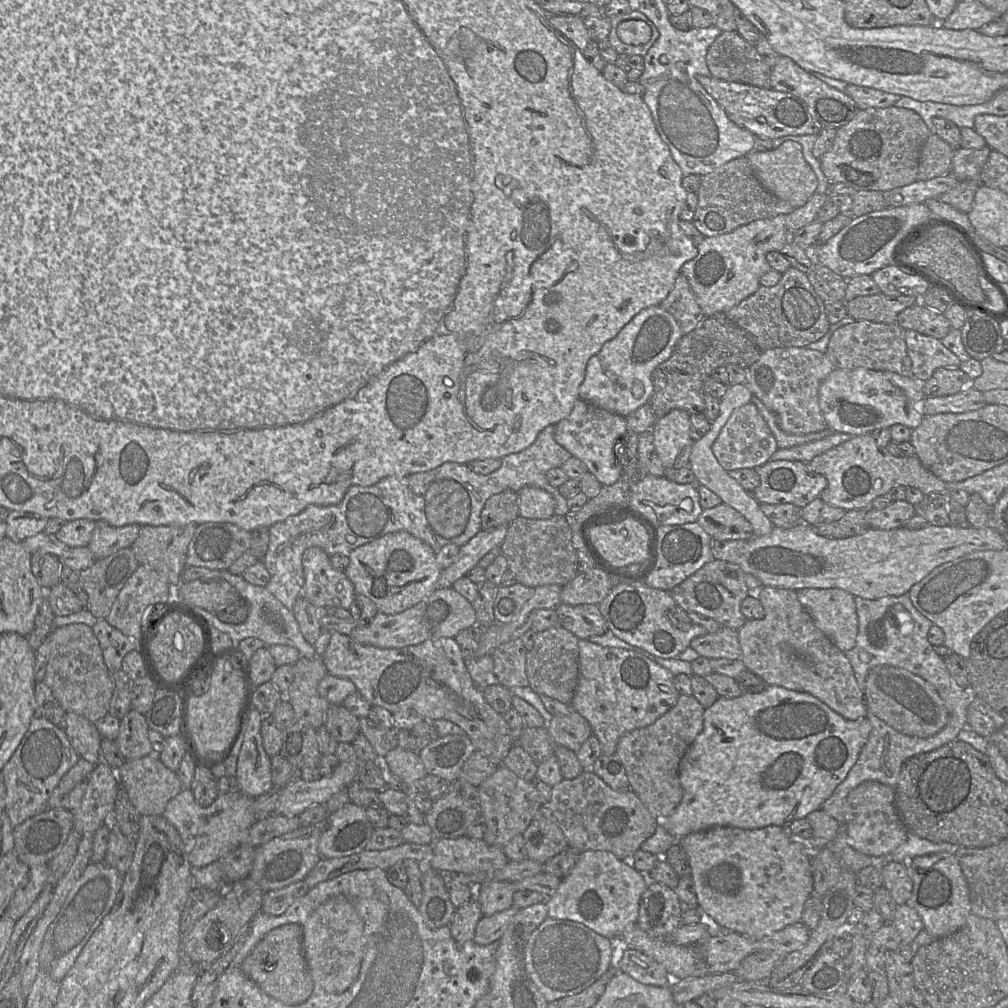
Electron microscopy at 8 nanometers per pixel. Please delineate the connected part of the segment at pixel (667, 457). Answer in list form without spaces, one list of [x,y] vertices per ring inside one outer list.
[[[673,409],[657,418],[651,428],[654,446],[665,468],[689,465],[694,440],[691,438],[691,414]]]

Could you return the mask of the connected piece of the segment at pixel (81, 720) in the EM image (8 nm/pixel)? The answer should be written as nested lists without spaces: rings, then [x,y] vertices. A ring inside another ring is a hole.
[[[66,712],[65,720],[66,735],[79,757],[95,764],[102,760],[100,749],[102,736],[95,723],[74,712]]]

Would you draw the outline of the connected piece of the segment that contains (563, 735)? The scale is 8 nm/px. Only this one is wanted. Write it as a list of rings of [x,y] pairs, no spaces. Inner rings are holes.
[[[576,711],[564,716],[552,716],[546,728],[556,745],[577,752],[582,744],[593,735],[588,721]]]

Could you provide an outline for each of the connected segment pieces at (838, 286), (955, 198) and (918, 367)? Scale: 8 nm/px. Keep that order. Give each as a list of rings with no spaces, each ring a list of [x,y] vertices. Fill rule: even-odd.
[[[815,262],[807,274],[815,292],[824,302],[843,301],[846,293],[847,279],[830,268]]]
[[[988,145],[981,149],[956,148],[952,157],[951,172],[957,179],[957,184],[938,199],[968,214],[973,207],[975,194],[982,186],[980,172],[991,150]]]
[[[915,330],[905,331],[906,350],[911,359],[913,377],[923,383],[939,367],[959,367],[961,361],[939,339],[921,334]]]

